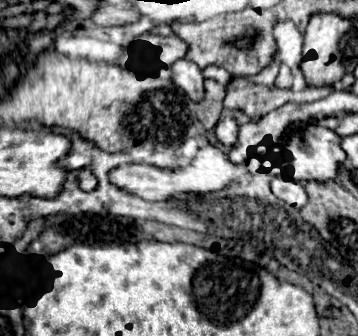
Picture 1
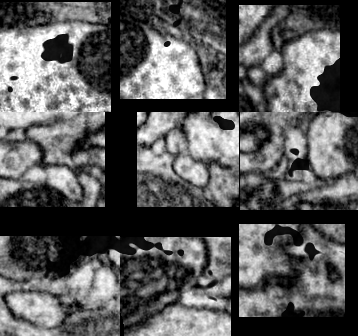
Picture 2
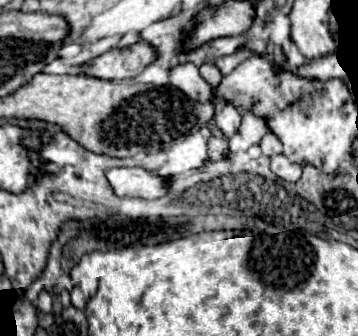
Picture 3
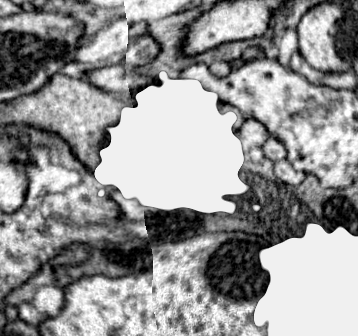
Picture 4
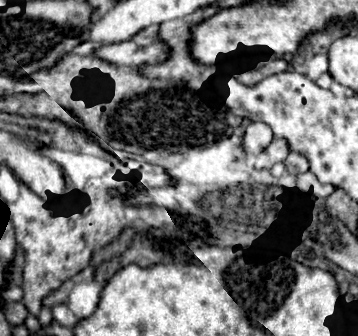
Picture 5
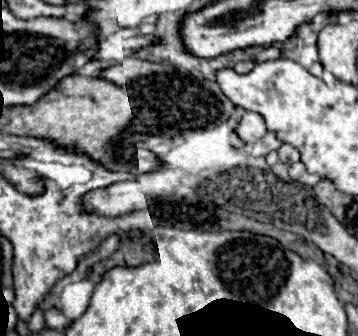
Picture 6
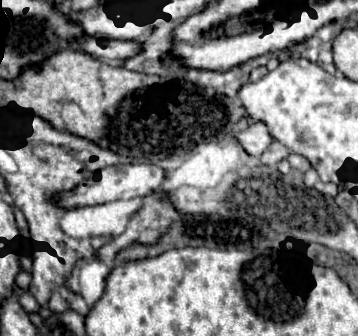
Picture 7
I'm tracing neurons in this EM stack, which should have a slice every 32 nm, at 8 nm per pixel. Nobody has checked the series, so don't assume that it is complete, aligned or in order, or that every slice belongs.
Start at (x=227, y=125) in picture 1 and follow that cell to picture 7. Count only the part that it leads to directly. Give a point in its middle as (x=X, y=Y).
(x=255, y=140)

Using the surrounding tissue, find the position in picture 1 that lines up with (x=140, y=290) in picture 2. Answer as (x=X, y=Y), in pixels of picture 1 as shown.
(x=9, y=24)

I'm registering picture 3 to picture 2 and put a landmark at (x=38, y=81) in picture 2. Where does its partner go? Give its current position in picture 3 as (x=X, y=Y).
(x=204, y=289)

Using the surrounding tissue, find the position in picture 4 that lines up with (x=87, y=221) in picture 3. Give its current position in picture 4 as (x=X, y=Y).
(x=93, y=243)

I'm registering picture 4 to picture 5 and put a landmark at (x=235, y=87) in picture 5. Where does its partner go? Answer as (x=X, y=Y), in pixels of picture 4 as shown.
(x=207, y=77)

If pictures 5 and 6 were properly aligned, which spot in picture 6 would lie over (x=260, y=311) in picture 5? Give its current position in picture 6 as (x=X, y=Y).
(x=252, y=294)

